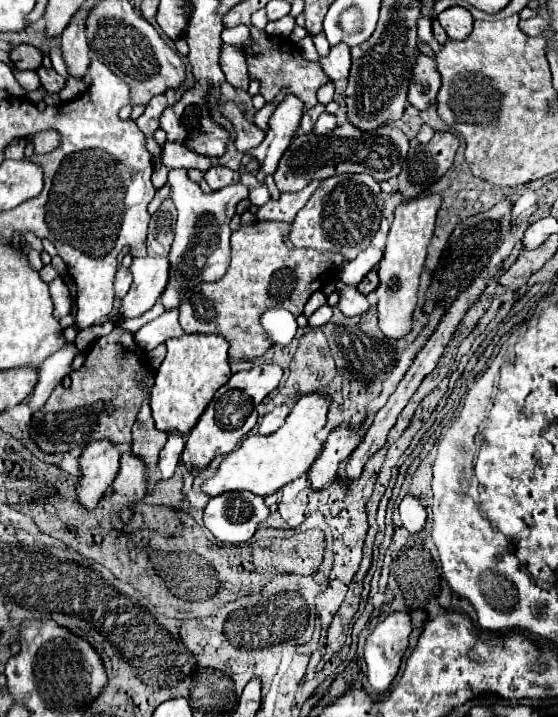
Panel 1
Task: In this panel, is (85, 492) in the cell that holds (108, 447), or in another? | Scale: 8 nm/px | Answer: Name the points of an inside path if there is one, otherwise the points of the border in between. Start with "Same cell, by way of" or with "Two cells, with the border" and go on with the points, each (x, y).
Same cell, by way of (107, 459), (92, 490)

